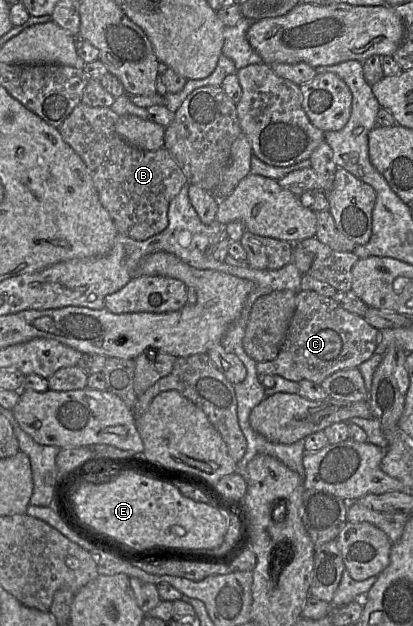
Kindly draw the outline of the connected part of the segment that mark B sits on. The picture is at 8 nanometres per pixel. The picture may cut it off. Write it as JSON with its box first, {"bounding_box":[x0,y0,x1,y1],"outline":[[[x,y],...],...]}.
{"bounding_box":[57,102,188,241],"outline":[[[80,102],[57,129],[89,169],[117,231],[141,241],[168,226],[169,204],[188,179],[165,147],[148,151],[127,143],[116,131],[119,117],[110,107],[90,107]]]}

